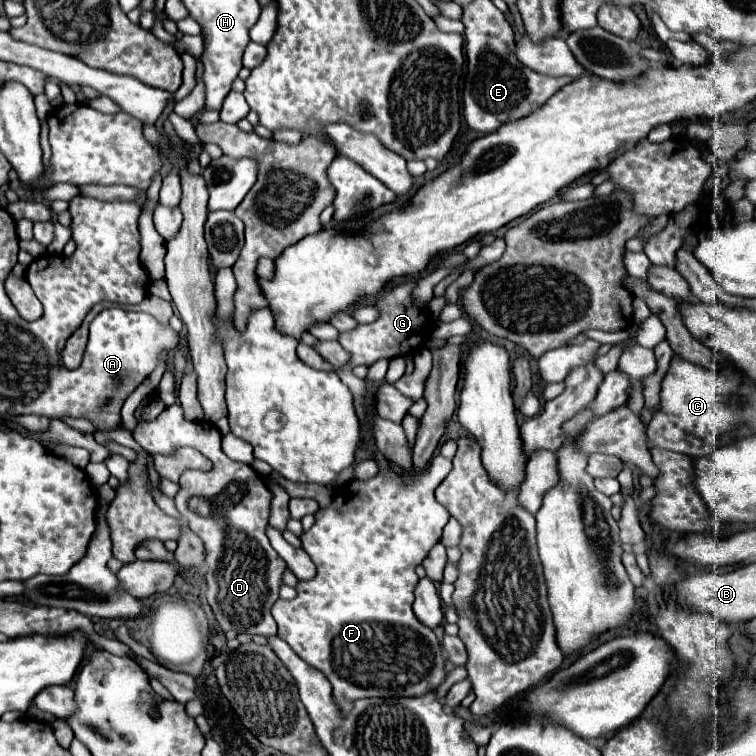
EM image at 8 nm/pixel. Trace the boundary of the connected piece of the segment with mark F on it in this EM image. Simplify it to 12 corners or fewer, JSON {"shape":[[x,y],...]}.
{"shape":[[442,454],[348,482],[302,546],[278,636],[358,698],[444,682],[414,568],[450,514]]}

